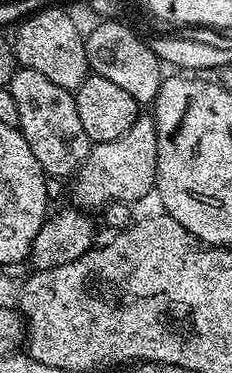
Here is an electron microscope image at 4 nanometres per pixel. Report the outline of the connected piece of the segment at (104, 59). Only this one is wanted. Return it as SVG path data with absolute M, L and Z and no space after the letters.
M101 20L95 30L85 40L85 51L92 73L111 80L119 88L124 88L139 104L152 103L161 91L161 59L153 51L148 41L144 42L121 20Z

